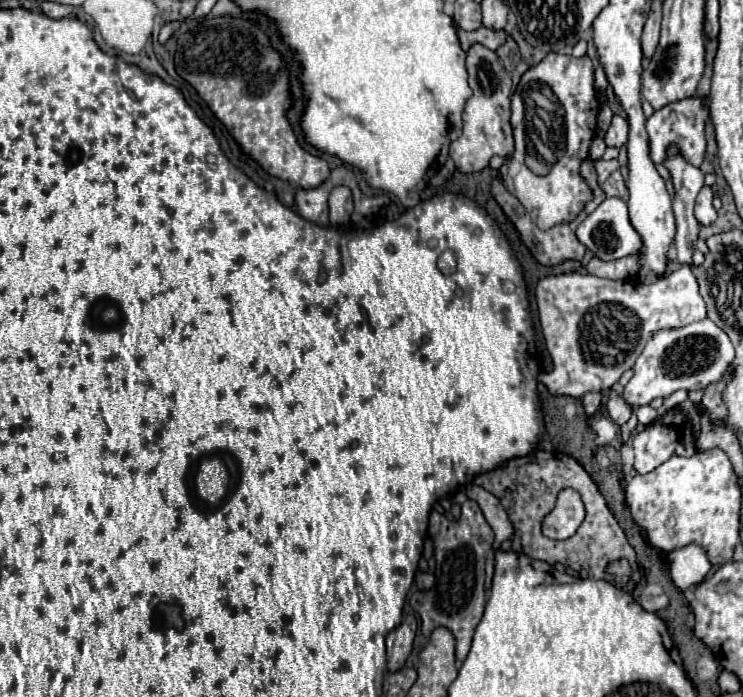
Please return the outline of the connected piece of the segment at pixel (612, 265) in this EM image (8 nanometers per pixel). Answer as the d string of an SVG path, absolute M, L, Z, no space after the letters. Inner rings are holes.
M640 254L634 256L626 256L620 260L600 260L600 258L592 258L588 262L588 272L600 278L608 278L608 280L626 280L632 278L636 272L640 270Z

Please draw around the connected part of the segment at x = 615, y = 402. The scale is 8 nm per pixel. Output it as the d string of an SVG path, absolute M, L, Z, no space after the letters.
M612 396L610 400L608 400L608 414L610 414L610 418L616 422L616 424L624 424L628 418L630 418L630 406L624 402L624 398L622 396Z

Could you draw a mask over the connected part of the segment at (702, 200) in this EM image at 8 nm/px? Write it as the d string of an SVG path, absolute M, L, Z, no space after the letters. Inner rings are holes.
M702 186L698 198L696 198L696 220L702 226L710 226L716 220L716 210L712 206L712 198L714 198L714 188L712 186Z

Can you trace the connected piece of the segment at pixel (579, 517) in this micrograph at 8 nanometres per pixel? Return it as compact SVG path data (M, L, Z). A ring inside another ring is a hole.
M566 488L558 494L556 508L546 516L546 520L542 524L542 532L548 538L556 538L556 540L570 538L582 524L584 516L586 516L586 512L584 512L580 494L576 490Z

